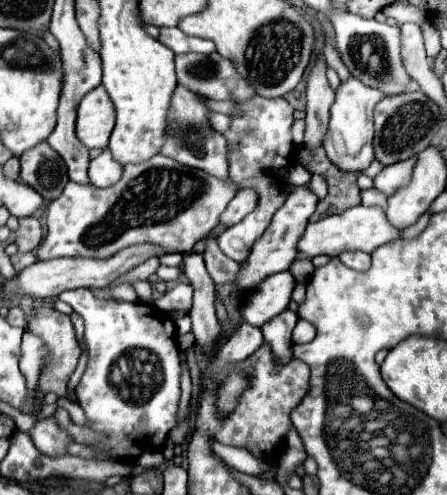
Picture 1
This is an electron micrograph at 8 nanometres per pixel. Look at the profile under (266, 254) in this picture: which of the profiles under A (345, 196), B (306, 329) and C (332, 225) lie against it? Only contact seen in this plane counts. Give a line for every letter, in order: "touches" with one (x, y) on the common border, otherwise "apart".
A: touches (315, 208)
B: apart
C: touches (301, 238)

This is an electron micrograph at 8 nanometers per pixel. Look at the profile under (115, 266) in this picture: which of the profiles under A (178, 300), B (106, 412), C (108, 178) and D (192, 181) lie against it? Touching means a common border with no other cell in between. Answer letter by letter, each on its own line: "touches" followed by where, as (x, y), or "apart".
A: apart
B: touches (72, 289)
C: apart
D: touches (107, 256)

